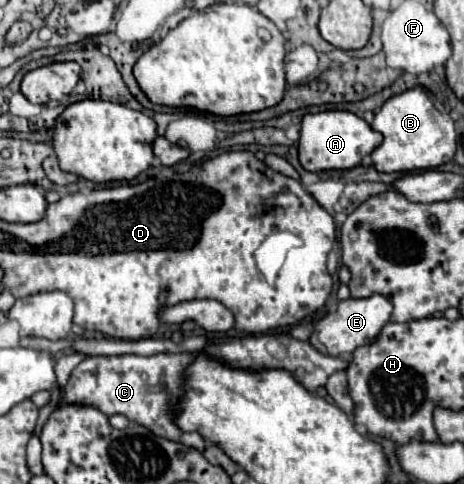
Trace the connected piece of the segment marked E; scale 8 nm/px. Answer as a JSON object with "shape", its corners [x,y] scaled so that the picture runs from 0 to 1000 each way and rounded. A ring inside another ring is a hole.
{"shape":[[[797,610],[784,618],[763,618],[763,614],[741,618],[728,626],[728,638],[720,647],[707,647],[681,667],[677,688],[668,696],[668,713],[694,725],[698,733],[720,733],[720,738],[737,729],[759,729],[767,717],[802,709],[815,696],[828,667],[841,663],[841,647],[845,647],[845,626],[828,610]]]}

